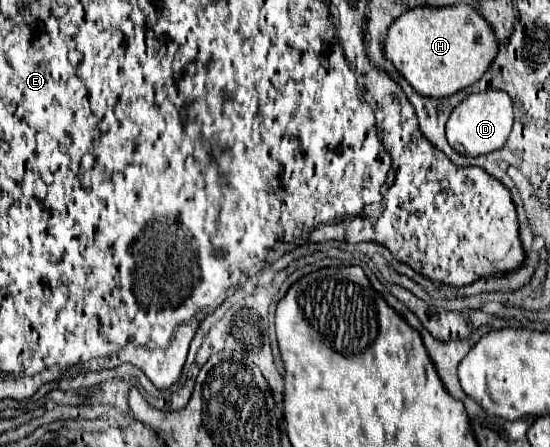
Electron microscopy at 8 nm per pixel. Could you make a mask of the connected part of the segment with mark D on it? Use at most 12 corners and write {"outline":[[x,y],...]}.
{"outline":[[502,90],[464,98],[446,138],[462,156],[502,148],[512,100]]}

